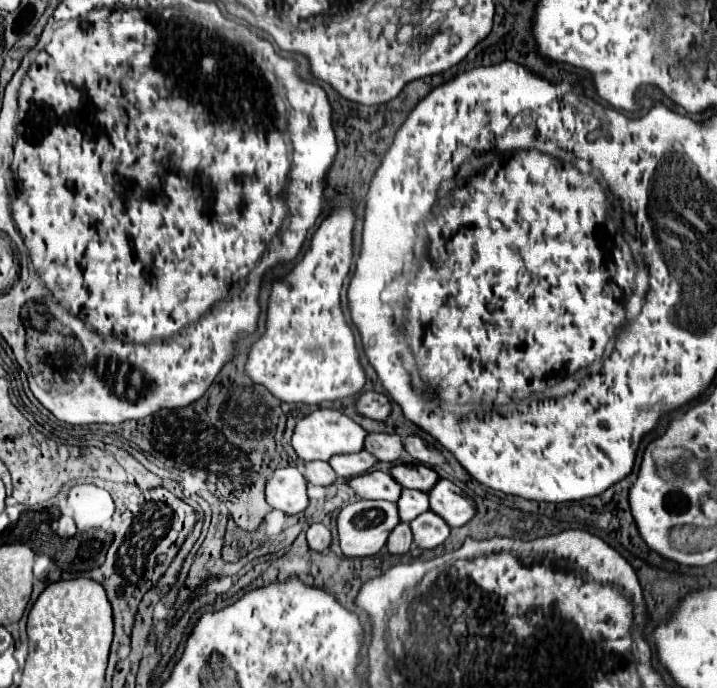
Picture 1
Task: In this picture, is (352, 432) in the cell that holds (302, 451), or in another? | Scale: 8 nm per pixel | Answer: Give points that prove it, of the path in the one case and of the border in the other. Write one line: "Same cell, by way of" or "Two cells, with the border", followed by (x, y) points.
Same cell, by way of (329, 430)

